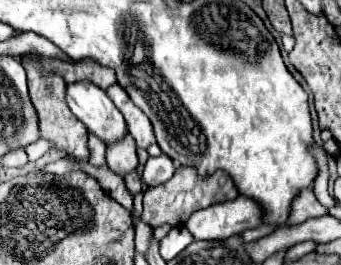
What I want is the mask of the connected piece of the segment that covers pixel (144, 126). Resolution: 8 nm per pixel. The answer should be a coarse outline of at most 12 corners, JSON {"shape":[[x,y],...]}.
{"shape":[[118,83],[106,93],[124,115],[128,133],[146,149],[156,143],[150,119]]}

